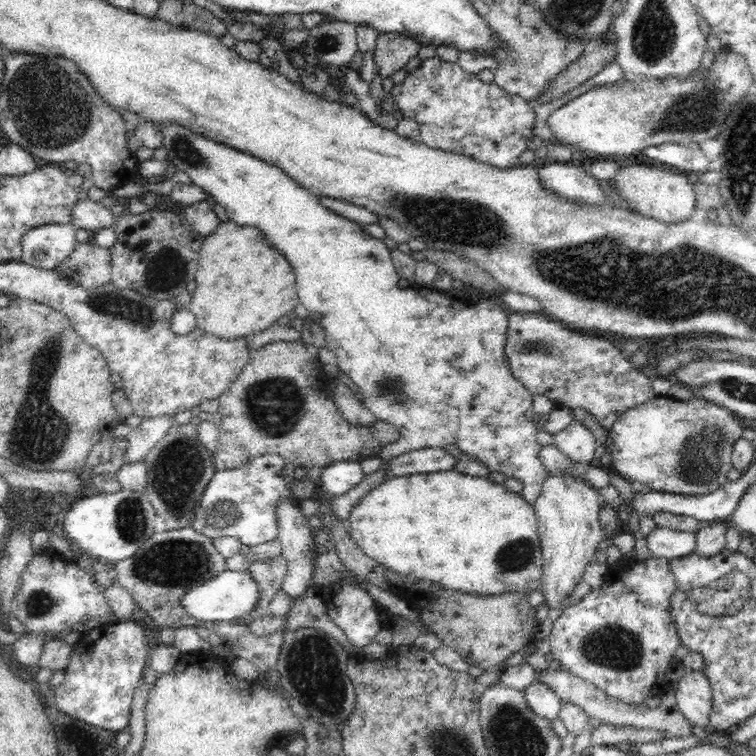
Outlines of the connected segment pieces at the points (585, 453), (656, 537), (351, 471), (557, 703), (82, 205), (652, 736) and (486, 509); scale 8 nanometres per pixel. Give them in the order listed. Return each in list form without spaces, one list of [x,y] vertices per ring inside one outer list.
[[[582,422],[574,423],[553,435],[553,445],[557,446],[573,463],[594,463],[596,447],[594,435]]]
[[[657,526],[645,538],[652,557],[675,559],[695,552],[695,532]]]
[[[333,462],[322,468],[319,475],[320,487],[328,494],[341,495],[354,488],[365,475],[360,462]]]
[[[535,680],[523,691],[528,706],[535,714],[551,721],[558,718],[562,708],[561,698],[546,683]]]
[[[90,199],[77,200],[71,208],[71,225],[78,228],[85,228],[94,233],[101,228],[113,227],[116,218],[110,209],[106,209],[101,202],[91,201]]]
[[[601,723],[600,726],[594,728],[590,736],[591,744],[594,746],[622,746],[626,743],[639,743],[641,745],[667,738],[670,738],[670,736],[657,730],[606,723]]]
[[[446,470],[440,472],[431,472],[430,474],[411,474],[408,476],[388,477],[382,484],[379,484],[374,490],[371,490],[356,507],[350,511],[346,520],[348,522],[349,537],[361,548],[363,554],[369,556],[372,560],[380,562],[386,568],[392,568],[394,573],[412,574],[420,580],[418,582],[430,581],[438,583],[446,590],[456,590],[467,592],[473,595],[499,595],[507,592],[526,591],[529,594],[531,590],[539,588],[542,578],[542,551],[537,533],[537,520],[535,507],[520,492],[508,491],[503,484],[490,481],[488,477],[468,476],[455,470]]]

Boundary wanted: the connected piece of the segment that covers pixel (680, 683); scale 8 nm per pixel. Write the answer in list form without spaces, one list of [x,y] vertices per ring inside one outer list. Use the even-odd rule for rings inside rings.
[[[686,671],[676,677],[673,685],[679,711],[686,720],[708,728],[712,710],[712,689],[709,680],[702,671]]]

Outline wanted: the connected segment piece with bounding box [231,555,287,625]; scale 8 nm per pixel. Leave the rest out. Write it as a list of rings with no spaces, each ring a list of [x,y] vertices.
[[[278,555],[266,561],[253,563],[245,561],[245,569],[259,585],[259,599],[250,614],[231,621],[240,625],[249,625],[260,616],[270,614],[270,602],[278,594],[287,574],[287,560],[282,555]]]

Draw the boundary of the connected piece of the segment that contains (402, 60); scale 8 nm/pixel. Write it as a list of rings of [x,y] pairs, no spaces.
[[[384,32],[378,35],[374,53],[374,64],[382,79],[391,77],[404,68],[422,48],[421,42],[410,36]]]

